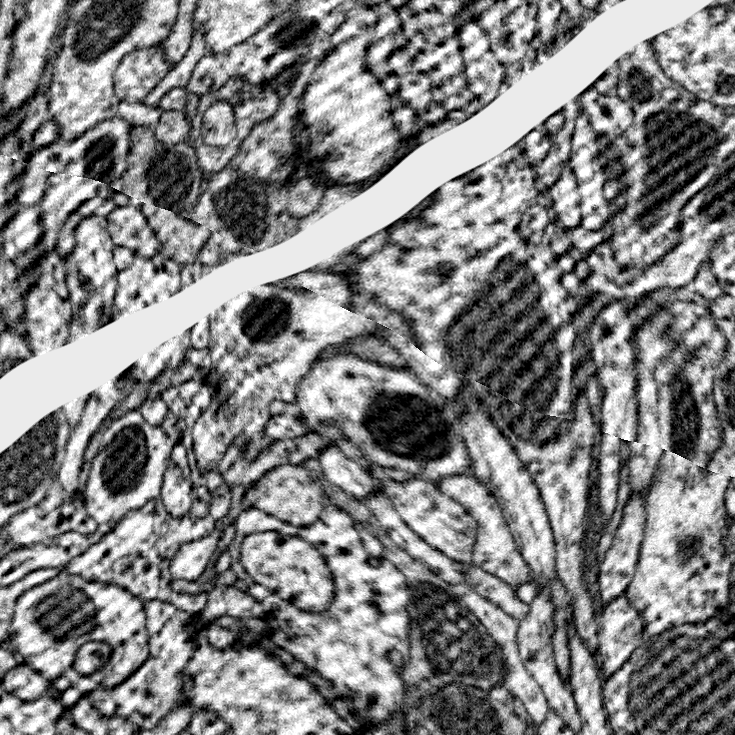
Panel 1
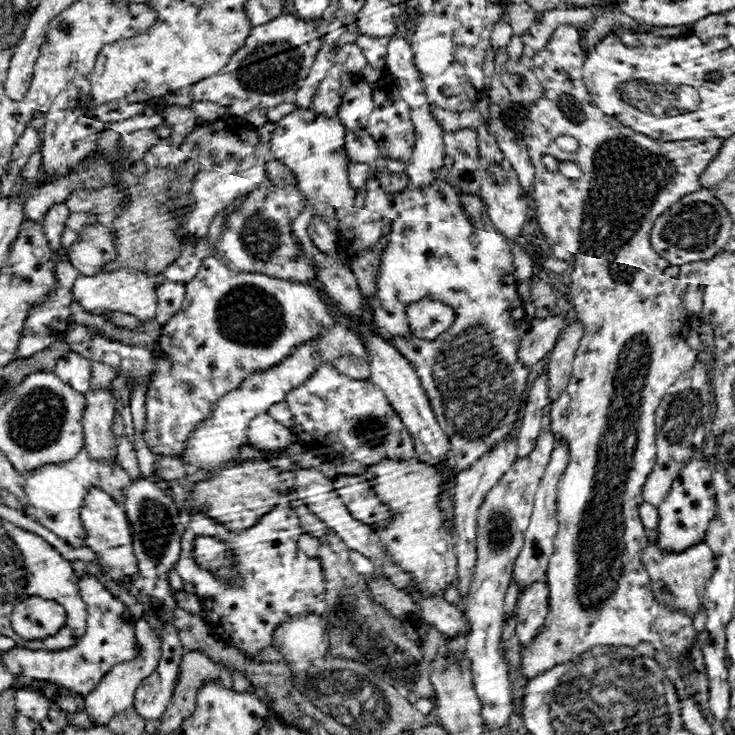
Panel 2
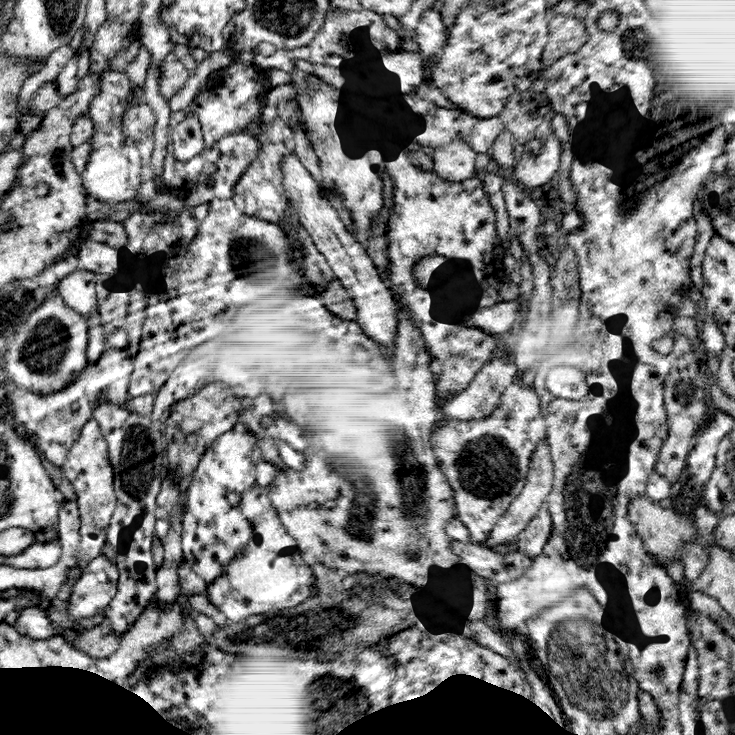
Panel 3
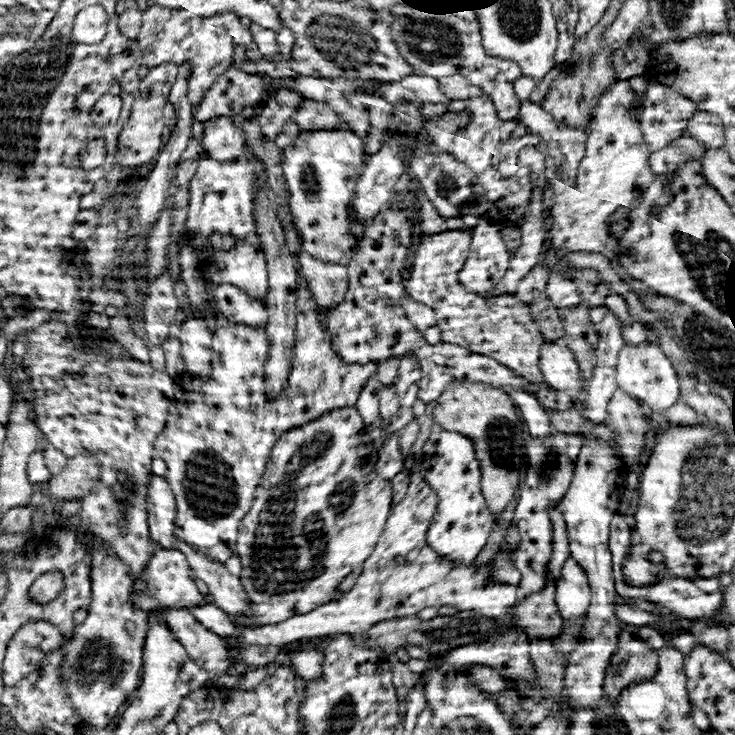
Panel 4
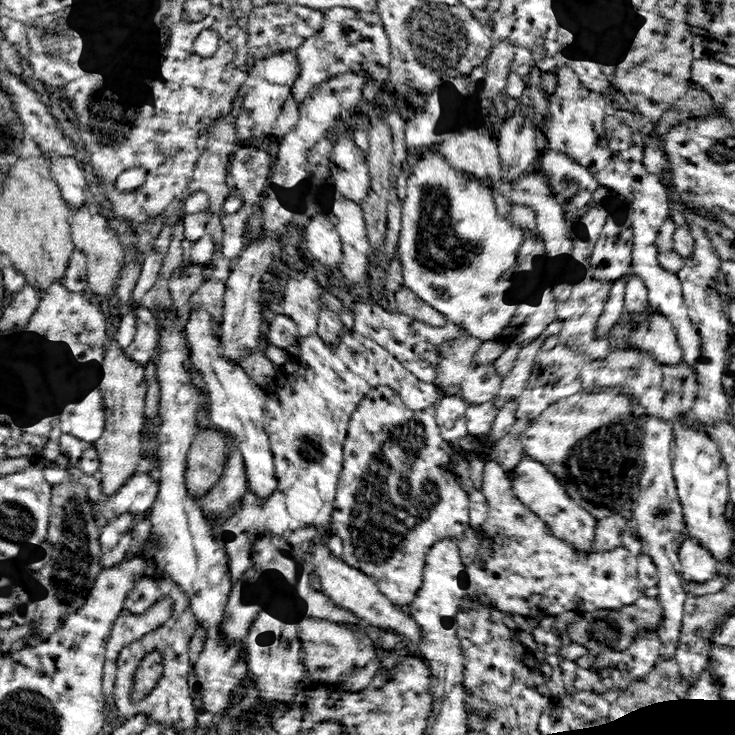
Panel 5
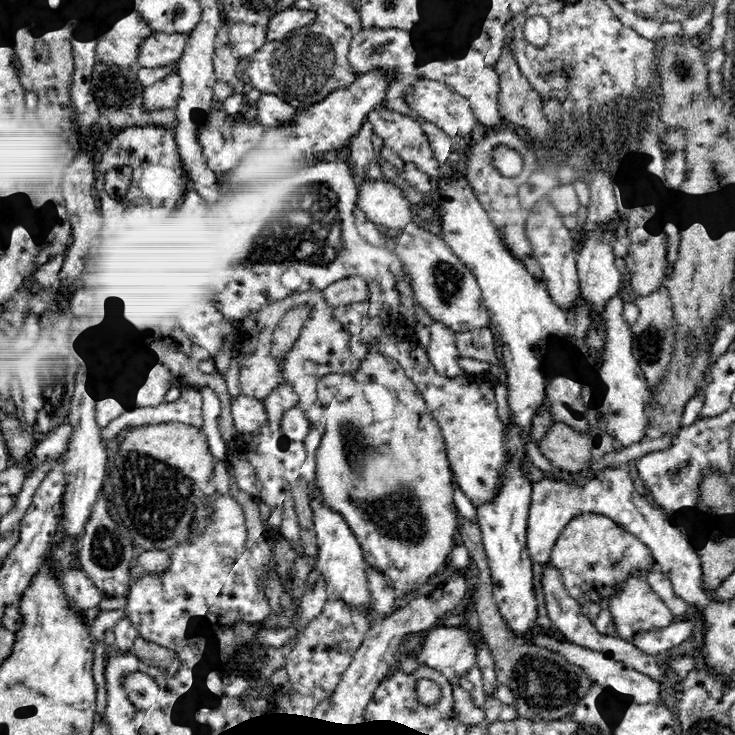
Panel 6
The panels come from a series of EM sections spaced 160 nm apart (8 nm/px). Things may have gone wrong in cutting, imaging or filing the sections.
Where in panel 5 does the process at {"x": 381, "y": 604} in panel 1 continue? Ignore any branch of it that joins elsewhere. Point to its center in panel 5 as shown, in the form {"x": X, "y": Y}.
{"x": 540, "y": 494}

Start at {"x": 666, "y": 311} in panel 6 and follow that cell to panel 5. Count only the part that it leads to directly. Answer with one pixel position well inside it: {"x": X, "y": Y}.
{"x": 123, "y": 388}

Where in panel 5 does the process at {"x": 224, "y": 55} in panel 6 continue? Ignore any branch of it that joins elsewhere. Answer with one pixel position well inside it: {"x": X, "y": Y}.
{"x": 496, "y": 68}

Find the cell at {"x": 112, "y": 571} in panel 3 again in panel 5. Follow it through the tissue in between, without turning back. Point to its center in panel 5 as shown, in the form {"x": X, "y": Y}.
{"x": 696, "y": 565}

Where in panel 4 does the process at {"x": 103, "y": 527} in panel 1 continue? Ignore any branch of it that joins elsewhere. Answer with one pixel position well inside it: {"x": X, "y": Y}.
{"x": 645, "y": 371}

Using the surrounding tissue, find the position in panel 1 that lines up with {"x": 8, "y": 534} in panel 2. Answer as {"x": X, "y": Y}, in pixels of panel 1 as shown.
{"x": 81, "y": 578}

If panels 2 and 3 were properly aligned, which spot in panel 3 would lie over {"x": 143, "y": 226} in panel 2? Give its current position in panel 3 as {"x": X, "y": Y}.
{"x": 158, "y": 159}

